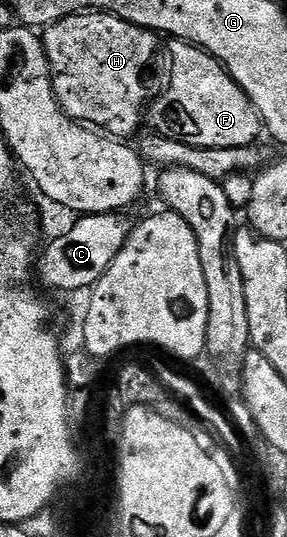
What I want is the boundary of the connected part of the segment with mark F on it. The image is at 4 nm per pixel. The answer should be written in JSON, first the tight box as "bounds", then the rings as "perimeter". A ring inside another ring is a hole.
{"bounds":[155,39,262,148],"perimeter":[[[170,39],[167,44],[167,83],[159,101],[165,108],[174,108],[173,120],[155,124],[162,136],[173,136],[192,148],[230,148],[258,143],[262,135],[261,115],[247,94],[231,78],[229,71],[209,52],[188,44],[186,40]]]}

